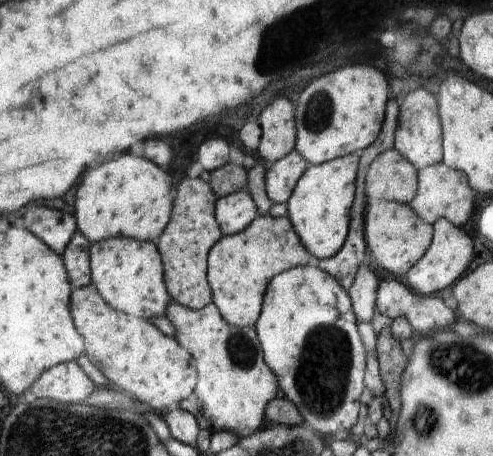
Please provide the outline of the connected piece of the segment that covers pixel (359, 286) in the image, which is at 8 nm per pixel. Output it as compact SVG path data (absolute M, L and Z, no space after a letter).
M363 263L356 272L354 284L348 290L357 322L370 322L374 313L377 312L375 300L378 284L379 280L370 271L367 263Z

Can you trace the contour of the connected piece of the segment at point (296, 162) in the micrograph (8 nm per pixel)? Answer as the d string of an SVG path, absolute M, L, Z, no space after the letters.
M294 149L290 154L273 162L270 169L265 171L266 194L273 203L288 202L298 179L306 172L310 163Z

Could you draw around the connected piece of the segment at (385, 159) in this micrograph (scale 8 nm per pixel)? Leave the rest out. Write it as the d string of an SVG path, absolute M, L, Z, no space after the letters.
M396 149L383 152L370 166L365 178L369 200L409 203L418 190L418 170Z

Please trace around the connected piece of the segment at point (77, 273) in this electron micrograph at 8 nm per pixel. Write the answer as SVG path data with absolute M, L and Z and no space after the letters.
M80 232L70 239L64 252L64 262L69 280L76 288L82 288L92 283L90 272L89 240Z

